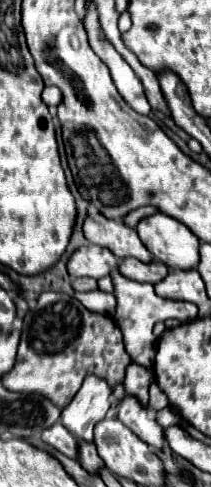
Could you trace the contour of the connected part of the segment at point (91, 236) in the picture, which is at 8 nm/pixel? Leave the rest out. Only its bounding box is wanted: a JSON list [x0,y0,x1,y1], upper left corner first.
[83,215,155,263]

